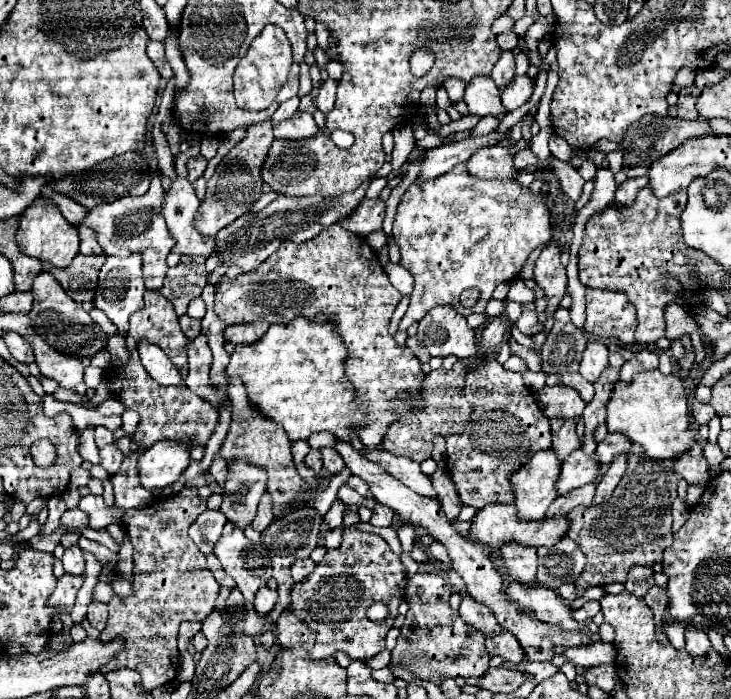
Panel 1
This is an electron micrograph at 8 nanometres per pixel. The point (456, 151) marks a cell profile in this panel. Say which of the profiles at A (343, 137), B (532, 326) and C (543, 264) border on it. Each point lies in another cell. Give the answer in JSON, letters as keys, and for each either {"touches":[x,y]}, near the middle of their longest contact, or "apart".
{"A":"apart","B":"apart","C":"apart"}

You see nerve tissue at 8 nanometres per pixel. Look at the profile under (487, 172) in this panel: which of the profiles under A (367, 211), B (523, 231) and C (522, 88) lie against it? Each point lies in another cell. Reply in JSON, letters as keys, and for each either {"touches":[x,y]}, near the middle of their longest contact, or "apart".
{"A":"apart","B":{"touches":[486,178]},"C":"apart"}

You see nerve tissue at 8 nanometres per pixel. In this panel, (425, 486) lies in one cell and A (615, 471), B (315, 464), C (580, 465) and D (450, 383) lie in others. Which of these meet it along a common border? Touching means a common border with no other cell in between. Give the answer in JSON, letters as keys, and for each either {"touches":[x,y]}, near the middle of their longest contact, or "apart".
{"A":"apart","B":"apart","C":"apart","D":{"touches":[400,456]}}

